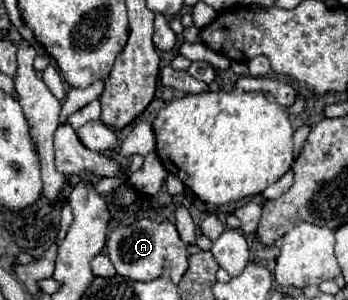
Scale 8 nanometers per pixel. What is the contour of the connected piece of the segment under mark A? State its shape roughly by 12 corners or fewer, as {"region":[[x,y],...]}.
{"region":[[141,219],[107,237],[107,257],[131,281],[165,263],[177,283],[187,245],[173,223]]}

